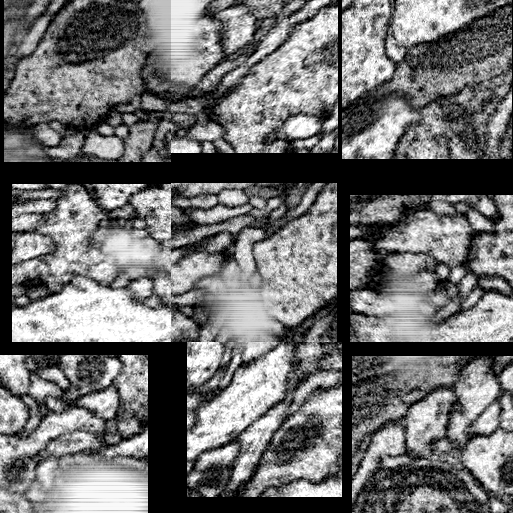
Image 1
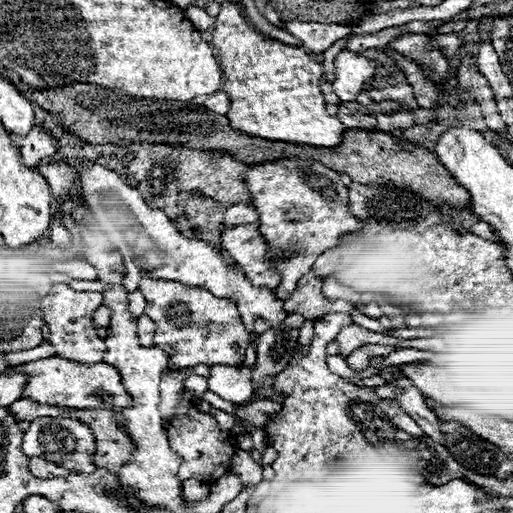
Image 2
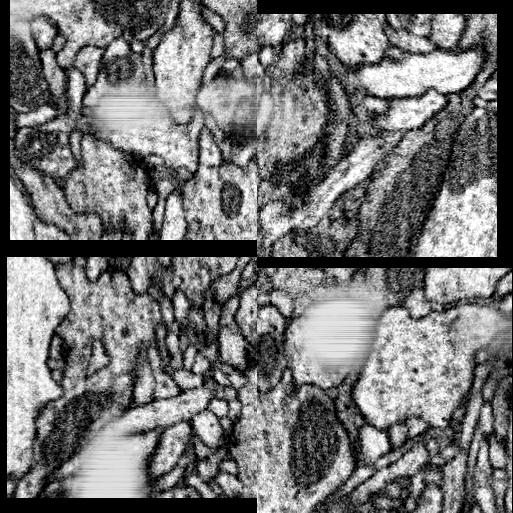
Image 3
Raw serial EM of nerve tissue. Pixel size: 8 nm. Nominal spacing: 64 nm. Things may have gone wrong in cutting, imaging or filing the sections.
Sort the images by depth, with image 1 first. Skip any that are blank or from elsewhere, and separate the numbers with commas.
1, 3, 2

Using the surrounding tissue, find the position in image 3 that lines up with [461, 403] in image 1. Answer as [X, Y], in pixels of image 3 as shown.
[418, 83]

